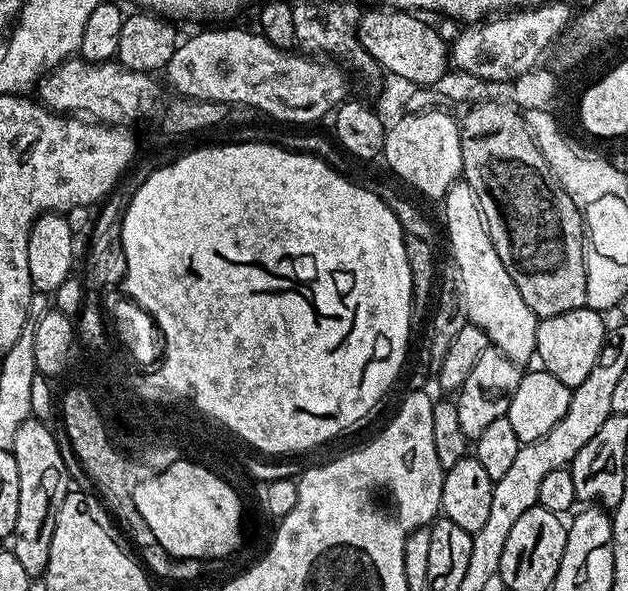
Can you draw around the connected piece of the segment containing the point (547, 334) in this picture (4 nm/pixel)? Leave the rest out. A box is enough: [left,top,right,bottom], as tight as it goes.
[536,306,607,389]

